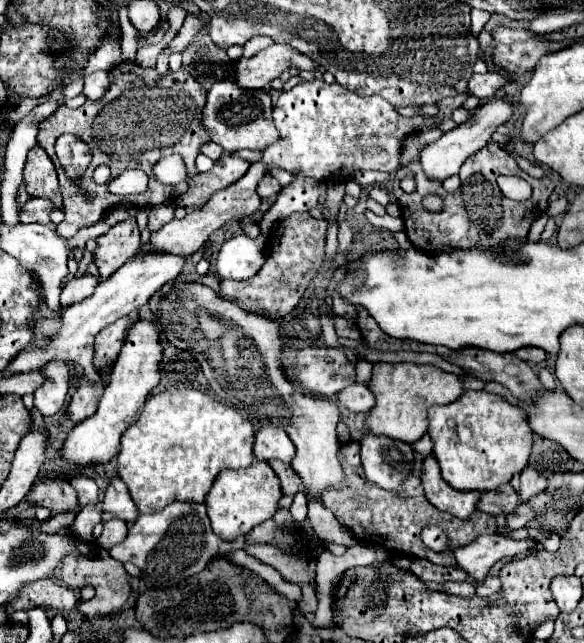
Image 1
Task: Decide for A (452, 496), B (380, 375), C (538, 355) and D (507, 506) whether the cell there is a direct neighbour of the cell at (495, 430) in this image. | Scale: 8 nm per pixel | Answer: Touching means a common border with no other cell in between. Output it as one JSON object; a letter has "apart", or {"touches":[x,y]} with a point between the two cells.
{"A":{"touches":[447,482]},"B":{"touches":[439,404]},"C":"apart","D":{"touches":[495,488]}}

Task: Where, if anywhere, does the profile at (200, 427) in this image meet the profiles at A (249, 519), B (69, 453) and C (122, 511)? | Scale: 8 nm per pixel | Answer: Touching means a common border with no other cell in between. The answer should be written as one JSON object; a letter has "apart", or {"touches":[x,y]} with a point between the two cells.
{"A":{"touches":[222,470]},"B":{"touches":[134,421]},"C":{"touches":[129,493]}}

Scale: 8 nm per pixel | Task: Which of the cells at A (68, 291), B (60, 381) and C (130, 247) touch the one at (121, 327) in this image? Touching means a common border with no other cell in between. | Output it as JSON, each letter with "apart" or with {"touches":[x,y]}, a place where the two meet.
{"A":"apart","B":"apart","C":"apart"}

